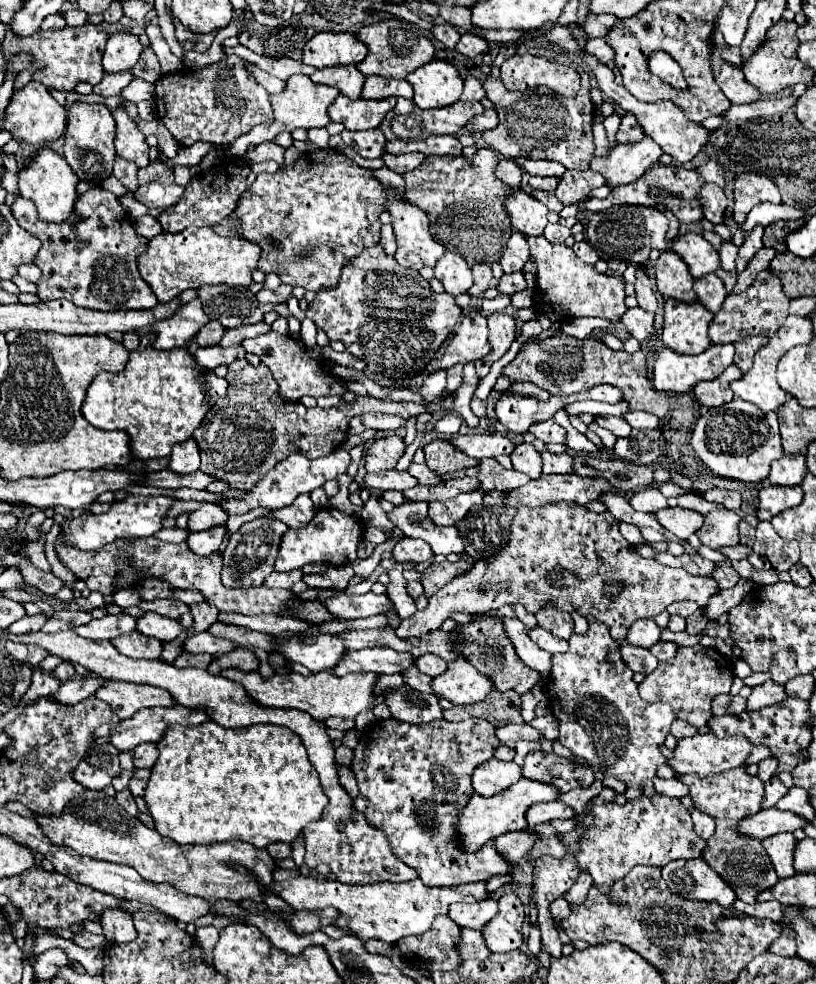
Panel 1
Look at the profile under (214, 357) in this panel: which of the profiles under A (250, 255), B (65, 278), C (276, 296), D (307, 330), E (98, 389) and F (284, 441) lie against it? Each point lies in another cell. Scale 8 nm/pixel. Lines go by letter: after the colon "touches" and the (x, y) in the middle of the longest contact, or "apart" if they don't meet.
A: apart
B: apart
C: apart
D: apart
E: touches (199, 363)
F: touches (236, 359)

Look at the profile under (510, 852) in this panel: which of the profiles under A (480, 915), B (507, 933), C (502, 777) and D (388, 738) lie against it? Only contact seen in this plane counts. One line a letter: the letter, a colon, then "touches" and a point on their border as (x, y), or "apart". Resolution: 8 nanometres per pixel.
A: apart
B: apart
C: apart
D: touches (501, 854)

